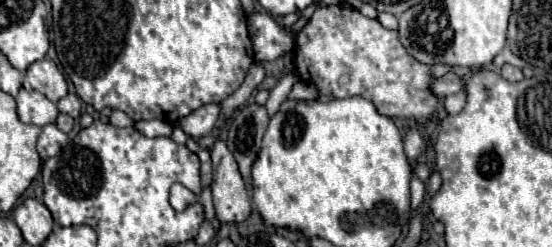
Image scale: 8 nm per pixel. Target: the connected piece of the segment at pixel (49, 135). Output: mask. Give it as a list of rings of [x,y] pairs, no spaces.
[[[46,125],[38,137],[38,153],[42,159],[48,159],[48,157],[54,157],[62,151],[62,147],[68,145],[68,135],[62,133],[56,125]]]

